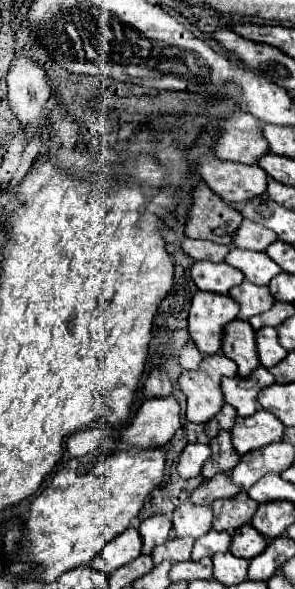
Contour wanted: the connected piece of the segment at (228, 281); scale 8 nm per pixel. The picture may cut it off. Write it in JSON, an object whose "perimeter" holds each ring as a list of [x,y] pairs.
{"perimeter":[[[200,260],[192,266],[192,278],[200,290],[206,292],[216,292],[216,294],[228,294],[230,288],[242,284],[244,274],[238,268],[228,266],[226,262],[214,264]]]}

